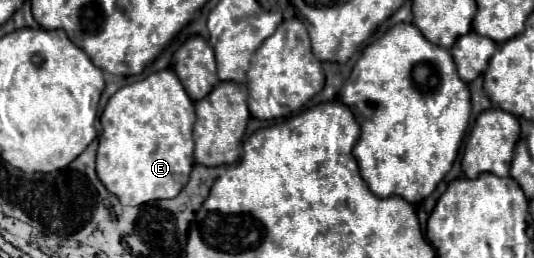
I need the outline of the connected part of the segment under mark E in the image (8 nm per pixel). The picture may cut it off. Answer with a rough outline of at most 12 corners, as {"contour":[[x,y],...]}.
{"contour":[[166,68],[106,104],[96,172],[126,206],[174,198],[195,103]]}

